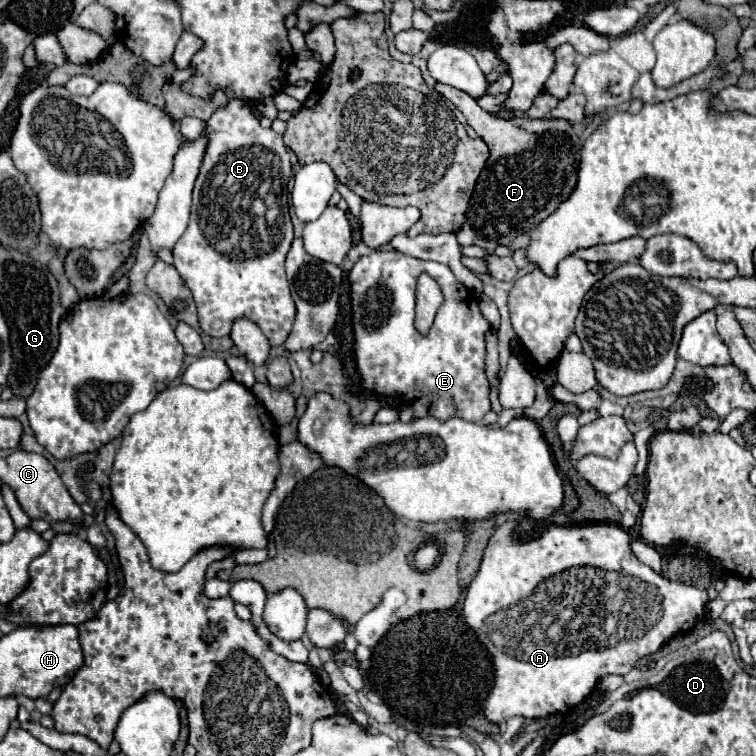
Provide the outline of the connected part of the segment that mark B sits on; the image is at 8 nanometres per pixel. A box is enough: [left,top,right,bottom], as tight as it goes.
[172,98,296,346]

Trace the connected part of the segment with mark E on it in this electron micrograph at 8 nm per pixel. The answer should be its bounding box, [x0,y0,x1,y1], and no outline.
[350,250,490,422]

